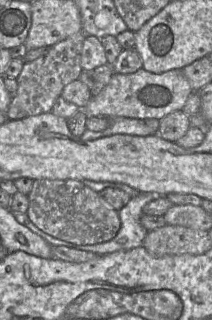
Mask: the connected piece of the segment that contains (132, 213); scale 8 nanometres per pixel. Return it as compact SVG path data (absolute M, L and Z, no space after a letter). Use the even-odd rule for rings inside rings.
M139 192L131 197L130 201L118 212L120 229L110 241L94 245L76 244L76 246L81 248L82 251L93 252L97 255L106 255L142 246L148 232L140 223L143 207L157 196L163 195Z

